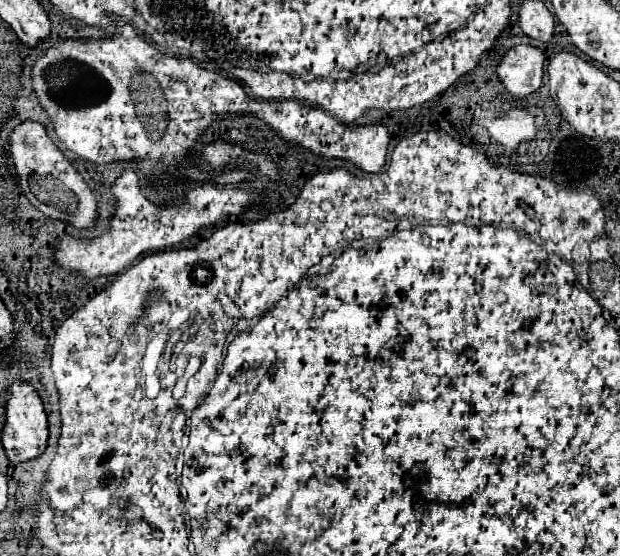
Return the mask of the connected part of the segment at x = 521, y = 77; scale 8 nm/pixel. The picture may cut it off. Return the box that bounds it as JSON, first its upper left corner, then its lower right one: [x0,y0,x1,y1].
[496,44,544,100]

